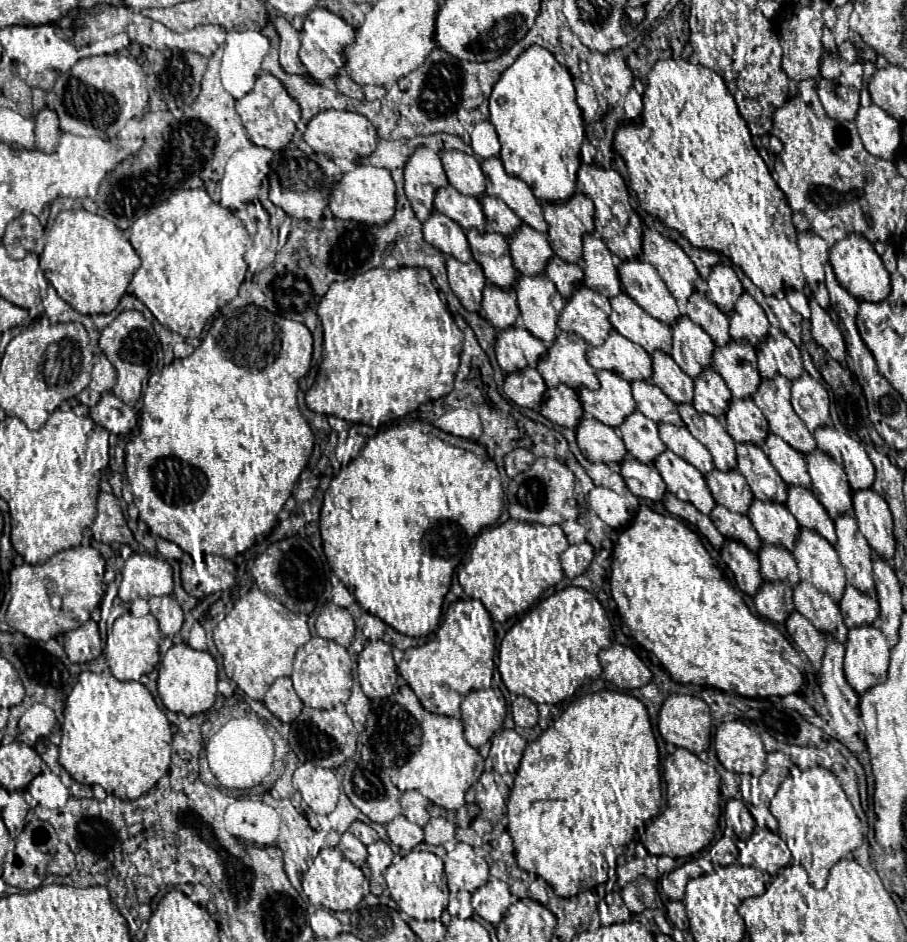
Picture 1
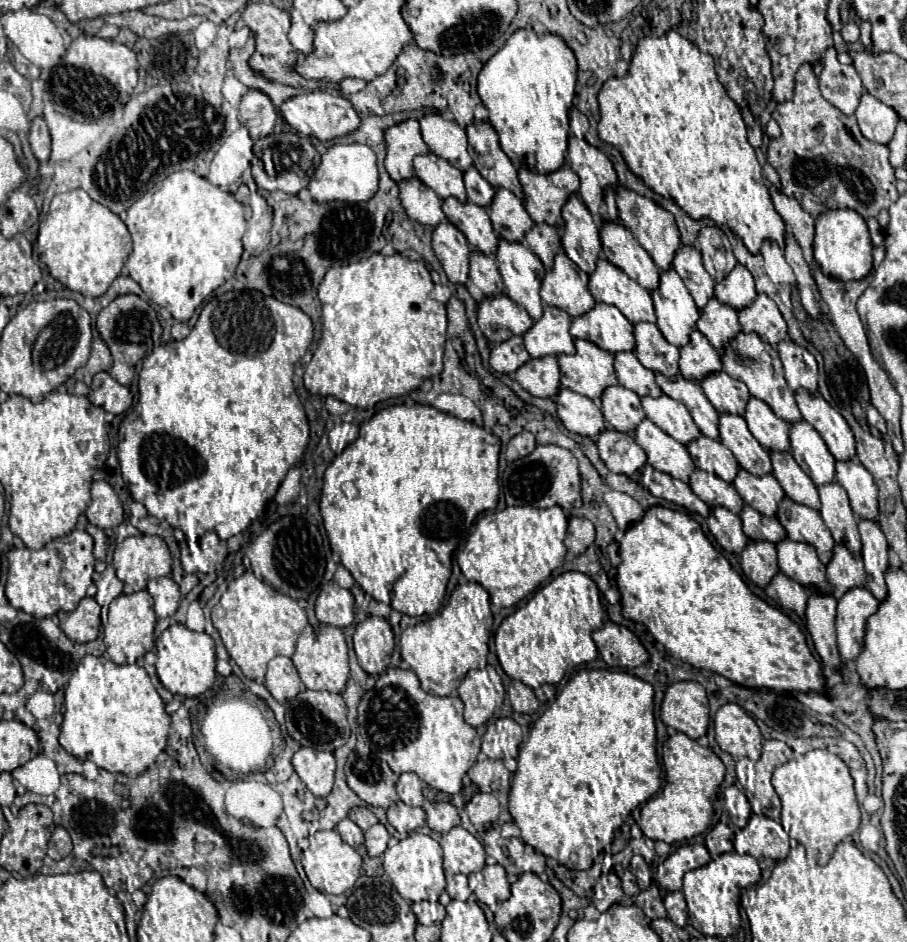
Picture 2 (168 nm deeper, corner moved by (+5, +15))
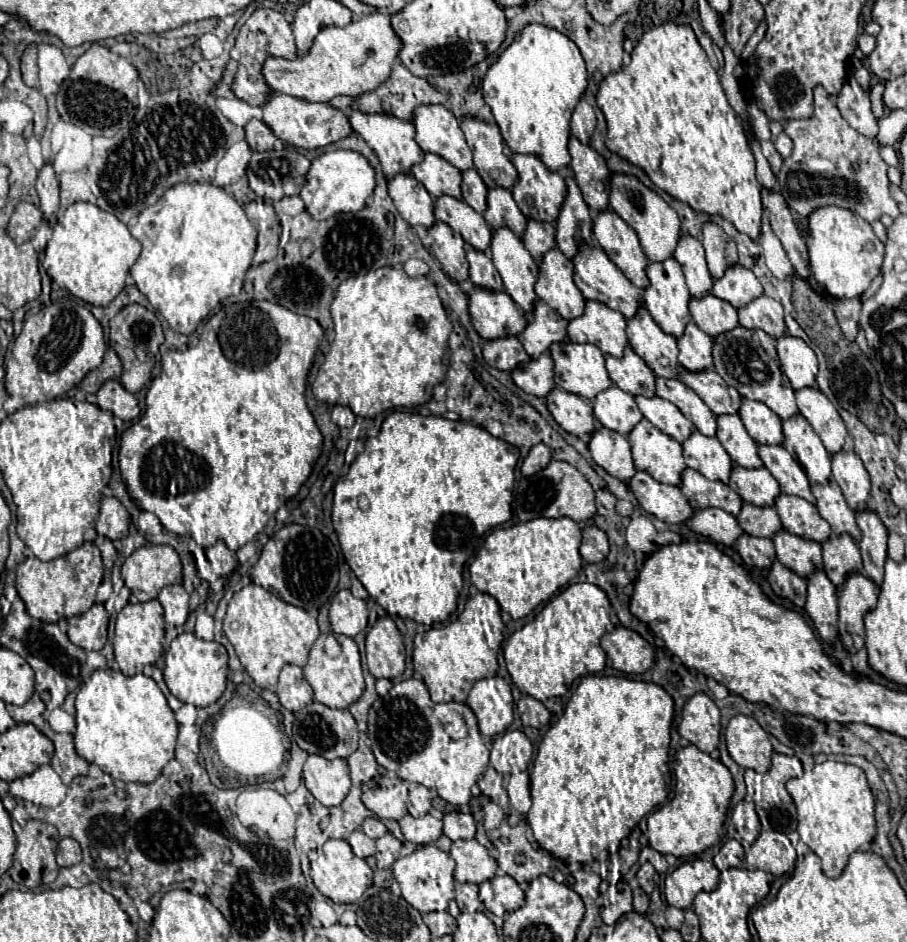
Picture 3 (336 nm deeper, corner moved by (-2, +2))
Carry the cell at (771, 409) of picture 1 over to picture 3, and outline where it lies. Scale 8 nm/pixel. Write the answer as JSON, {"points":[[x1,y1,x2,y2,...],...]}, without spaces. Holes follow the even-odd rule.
{"points":[[737,327,731,333,723,333,713,339,713,365,715,371,725,379,727,385,735,387,743,397,765,403,773,413,777,413,783,421,795,417,799,413,795,403,795,393,791,383,781,371,779,357,775,351,775,339,767,337,763,331,751,331]]}

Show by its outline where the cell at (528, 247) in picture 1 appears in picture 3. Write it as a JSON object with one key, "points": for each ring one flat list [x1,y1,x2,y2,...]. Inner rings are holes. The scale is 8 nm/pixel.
{"points":[[489,189,487,211,483,217,491,229,509,227,517,237,523,237,527,229,527,217,515,205,509,189]]}

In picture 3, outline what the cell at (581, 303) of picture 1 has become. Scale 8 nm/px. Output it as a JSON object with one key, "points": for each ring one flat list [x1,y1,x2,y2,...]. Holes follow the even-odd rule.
{"points":[[551,249,543,257,543,263,539,267,539,281,535,285,537,297,567,321,581,317,585,309,585,299,573,283,573,273,573,261,563,257,559,249]]}

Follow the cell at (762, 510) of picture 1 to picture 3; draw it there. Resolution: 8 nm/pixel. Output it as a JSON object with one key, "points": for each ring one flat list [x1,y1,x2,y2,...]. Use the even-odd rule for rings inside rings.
{"points":[[735,465,729,487,739,493,745,503,755,507,773,507,775,499,781,495,779,483,767,469,743,469]]}

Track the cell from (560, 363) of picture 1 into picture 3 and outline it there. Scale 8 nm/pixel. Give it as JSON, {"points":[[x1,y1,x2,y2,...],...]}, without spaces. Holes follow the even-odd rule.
{"points":[[537,299,535,309,529,317,527,327,521,333,521,341,531,359,539,359,541,353,549,351,553,343,567,341,567,323,557,311,553,311,545,301]]}

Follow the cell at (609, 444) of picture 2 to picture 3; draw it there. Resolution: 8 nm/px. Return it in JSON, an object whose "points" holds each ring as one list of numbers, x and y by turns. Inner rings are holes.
{"points":[[605,427,597,429,591,435,589,451,597,465,601,465,609,475,625,483,637,473,633,457,631,457,631,447,625,435,619,435]]}

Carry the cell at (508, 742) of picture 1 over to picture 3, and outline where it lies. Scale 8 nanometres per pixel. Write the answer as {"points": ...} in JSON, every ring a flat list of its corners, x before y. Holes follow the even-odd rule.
{"points":[[505,731,495,737,491,749,491,767,499,773,525,771,533,757,533,745,523,731]]}

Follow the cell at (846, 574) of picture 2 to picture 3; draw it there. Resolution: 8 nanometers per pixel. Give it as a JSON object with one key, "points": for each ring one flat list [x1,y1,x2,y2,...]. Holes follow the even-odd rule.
{"points":[[851,535,831,537,823,543,823,565,829,581,839,587,851,573,859,573,863,569,861,553]]}

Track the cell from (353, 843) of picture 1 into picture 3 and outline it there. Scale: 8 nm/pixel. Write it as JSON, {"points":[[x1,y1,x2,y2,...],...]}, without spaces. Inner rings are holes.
{"points":[[361,829,353,831,353,833,349,835,347,843,351,845,353,853,355,853,357,857,361,857,361,859,365,859,365,857,369,857,369,855,375,855,375,841,369,839]]}

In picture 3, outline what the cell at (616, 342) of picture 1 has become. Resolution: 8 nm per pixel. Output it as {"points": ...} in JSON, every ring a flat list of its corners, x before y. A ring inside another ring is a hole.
{"points":[[587,301,585,313,569,321,567,335,573,343,593,343,613,357,623,357,629,345,627,319,599,301]]}

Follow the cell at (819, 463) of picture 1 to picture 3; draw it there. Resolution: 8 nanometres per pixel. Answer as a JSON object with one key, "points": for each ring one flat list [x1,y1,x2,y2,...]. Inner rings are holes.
{"points":[[795,415,783,421,785,449,795,457,795,461,805,469,811,483,831,481,831,455,823,447,817,433,811,429,803,415]]}

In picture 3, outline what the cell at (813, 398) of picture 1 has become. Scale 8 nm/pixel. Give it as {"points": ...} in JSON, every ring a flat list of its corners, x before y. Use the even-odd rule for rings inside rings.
{"points":[[797,337,777,339,777,355,783,373,789,377,795,391,805,387,815,387,817,377,817,355,813,349]]}

